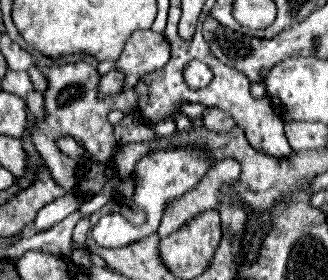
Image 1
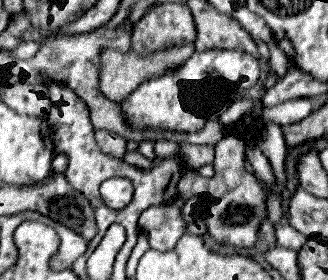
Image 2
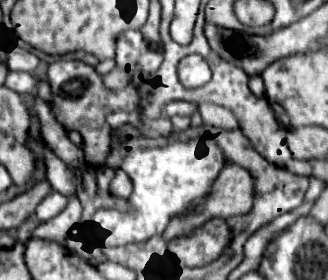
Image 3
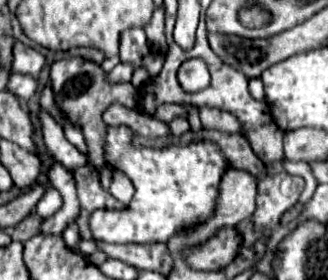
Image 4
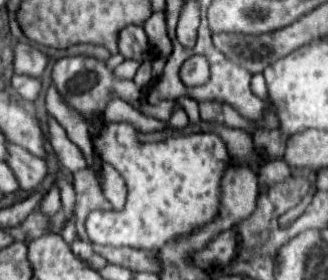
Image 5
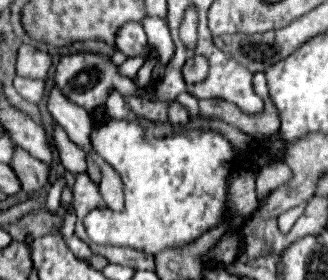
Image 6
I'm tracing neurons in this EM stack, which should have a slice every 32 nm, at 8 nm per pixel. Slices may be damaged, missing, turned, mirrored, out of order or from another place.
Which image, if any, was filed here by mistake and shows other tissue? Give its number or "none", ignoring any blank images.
none

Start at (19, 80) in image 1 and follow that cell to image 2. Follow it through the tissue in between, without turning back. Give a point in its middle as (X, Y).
(288, 236)

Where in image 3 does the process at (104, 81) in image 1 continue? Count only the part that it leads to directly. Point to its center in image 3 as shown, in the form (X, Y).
(117, 79)

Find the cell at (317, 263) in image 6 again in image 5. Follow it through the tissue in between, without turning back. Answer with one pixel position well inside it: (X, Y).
(310, 273)

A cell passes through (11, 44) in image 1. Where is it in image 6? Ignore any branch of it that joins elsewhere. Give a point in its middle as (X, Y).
(31, 63)

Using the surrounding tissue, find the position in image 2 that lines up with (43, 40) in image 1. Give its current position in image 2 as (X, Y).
(253, 274)

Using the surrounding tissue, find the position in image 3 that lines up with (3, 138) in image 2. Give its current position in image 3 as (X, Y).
(318, 97)

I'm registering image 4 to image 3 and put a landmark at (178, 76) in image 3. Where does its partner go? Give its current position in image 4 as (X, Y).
(178, 80)

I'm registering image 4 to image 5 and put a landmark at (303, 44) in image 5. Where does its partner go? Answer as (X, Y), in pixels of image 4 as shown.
(302, 48)

